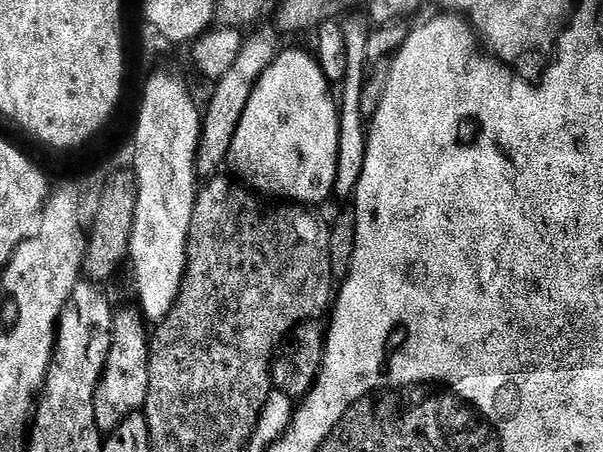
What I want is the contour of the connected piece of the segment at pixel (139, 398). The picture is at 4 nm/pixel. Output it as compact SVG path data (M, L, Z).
M135 305L132 306L124 306L121 310L119 307L112 315L110 352L104 365L104 374L96 385L94 420L104 436L111 434L112 430L131 414L143 411L146 396L150 392L150 330L147 330L149 327L143 313Z

